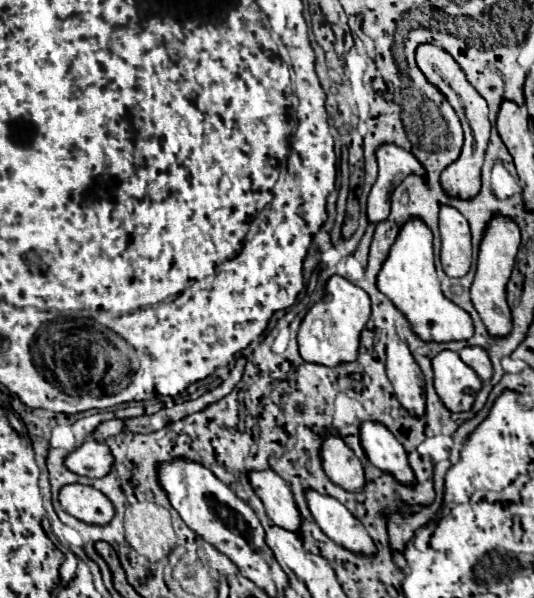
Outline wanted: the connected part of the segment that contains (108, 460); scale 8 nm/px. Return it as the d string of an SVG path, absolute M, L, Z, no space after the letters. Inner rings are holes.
M86 438L82 442L82 446L78 446L74 452L70 452L64 458L64 466L78 476L102 478L108 474L108 470L112 466L112 454L106 444Z

